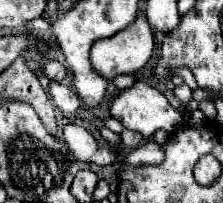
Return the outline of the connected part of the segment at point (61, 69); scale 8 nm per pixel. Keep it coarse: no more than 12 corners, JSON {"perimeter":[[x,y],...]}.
{"perimeter":[[48,61],[44,73],[52,81],[64,81],[68,67],[60,61]]}

